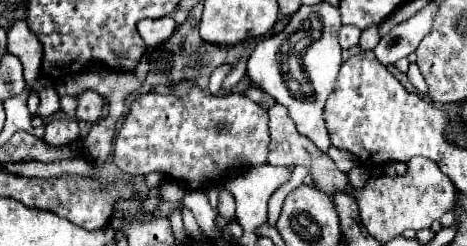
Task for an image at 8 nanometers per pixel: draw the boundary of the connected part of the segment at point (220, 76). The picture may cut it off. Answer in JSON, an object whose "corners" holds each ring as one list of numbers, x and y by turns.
{"corners":[[224,65,224,67,218,67,218,69,212,73,212,77,210,77,210,87,208,87,208,91,210,91,212,95,216,95,216,93,220,91,222,81,224,81,224,77,228,75,230,69,232,69,232,65]]}

